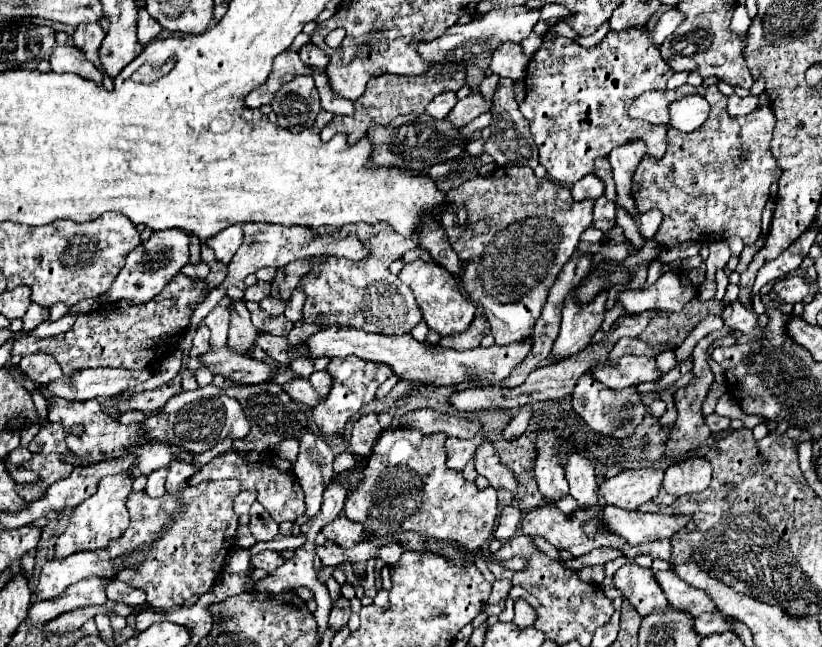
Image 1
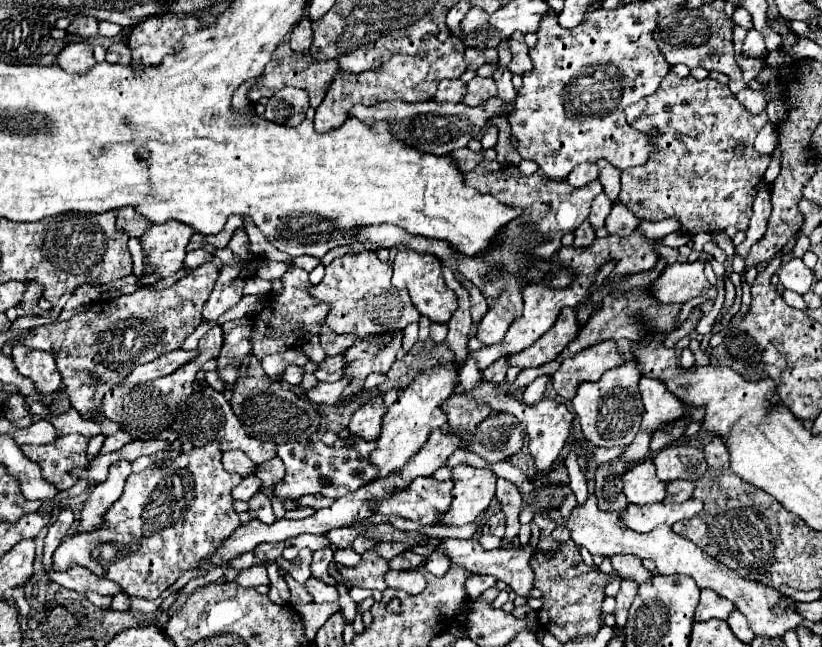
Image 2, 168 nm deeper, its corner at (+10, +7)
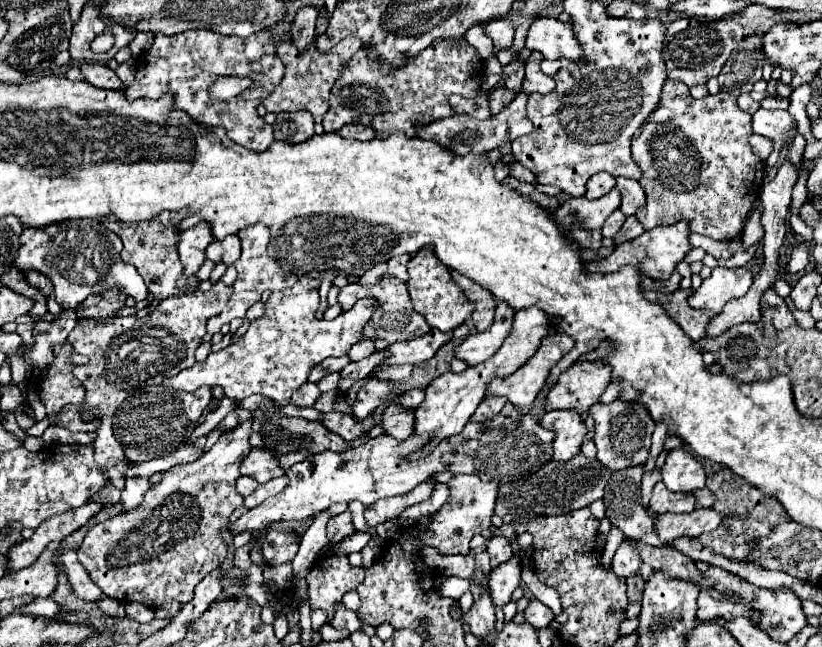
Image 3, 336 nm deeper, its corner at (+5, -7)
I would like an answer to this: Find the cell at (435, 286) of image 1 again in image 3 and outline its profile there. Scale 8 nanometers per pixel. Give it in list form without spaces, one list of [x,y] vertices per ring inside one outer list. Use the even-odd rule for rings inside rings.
[[[425,247],[419,253],[415,253],[409,259],[407,269],[409,269],[407,289],[409,289],[409,295],[411,295],[413,307],[415,307],[417,313],[421,313],[427,319],[429,327],[447,333],[447,331],[457,329],[459,325],[463,325],[471,317],[473,305],[467,301],[463,291],[453,283],[449,269],[433,255],[431,247]]]

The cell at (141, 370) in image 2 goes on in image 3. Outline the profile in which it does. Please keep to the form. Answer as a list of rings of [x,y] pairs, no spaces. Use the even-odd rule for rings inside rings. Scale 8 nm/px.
[[[307,275],[299,277],[293,287],[289,287],[285,291],[271,293],[271,297],[267,301],[265,315],[251,321],[247,333],[241,339],[233,341],[233,345],[229,345],[217,353],[215,351],[209,353],[209,357],[205,361],[195,363],[193,367],[189,367],[189,369],[173,375],[173,377],[165,377],[163,385],[171,387],[171,389],[181,389],[181,391],[195,391],[201,385],[209,385],[209,387],[219,385],[219,387],[223,387],[225,395],[229,399],[235,399],[235,401],[243,401],[245,397],[249,397],[253,393],[261,393],[261,395],[267,395],[269,399],[273,399],[281,405],[289,403],[293,391],[307,381],[309,369],[313,365],[321,363],[327,357],[347,355],[347,351],[361,339],[363,325],[369,321],[369,315],[371,315],[375,301],[357,301],[351,307],[351,311],[347,311],[345,315],[339,315],[330,321],[315,317],[317,305],[319,305],[319,279],[311,279]]]

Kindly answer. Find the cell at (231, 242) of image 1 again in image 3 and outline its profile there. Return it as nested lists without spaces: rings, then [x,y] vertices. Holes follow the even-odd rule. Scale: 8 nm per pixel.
[[[227,235],[223,241],[213,241],[207,249],[205,249],[205,257],[211,259],[213,263],[225,263],[225,265],[233,265],[241,255],[239,249],[239,237],[235,235]]]

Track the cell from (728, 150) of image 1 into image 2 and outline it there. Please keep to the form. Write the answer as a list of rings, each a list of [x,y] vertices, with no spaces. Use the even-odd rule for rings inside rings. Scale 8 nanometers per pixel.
[[[668,73],[658,91],[650,97],[644,97],[642,101],[630,105],[626,109],[628,123],[636,127],[640,133],[648,133],[650,129],[658,131],[658,137],[654,141],[654,155],[648,157],[648,161],[640,167],[630,167],[622,173],[622,191],[620,201],[638,217],[646,221],[662,221],[668,217],[678,217],[682,223],[684,233],[714,233],[722,231],[728,225],[746,231],[748,221],[752,215],[752,193],[758,179],[764,175],[770,155],[762,155],[756,151],[744,151],[742,155],[734,155],[736,143],[744,143],[748,149],[752,149],[752,141],[758,135],[758,131],[768,123],[768,115],[752,115],[748,113],[736,97],[730,93],[728,85],[722,85],[714,79],[698,81],[694,77],[678,77],[676,73]]]

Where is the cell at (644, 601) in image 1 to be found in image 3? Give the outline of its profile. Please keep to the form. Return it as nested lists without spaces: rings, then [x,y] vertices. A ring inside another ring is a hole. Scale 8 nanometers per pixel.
[[[625,539],[625,541],[621,543],[621,547],[617,549],[615,559],[613,559],[613,563],[611,563],[613,573],[615,573],[617,577],[621,577],[621,579],[627,579],[629,575],[639,573],[641,565],[643,565],[641,559],[637,559],[637,551],[633,551],[633,547],[629,547],[629,543],[631,543],[631,539]]]

